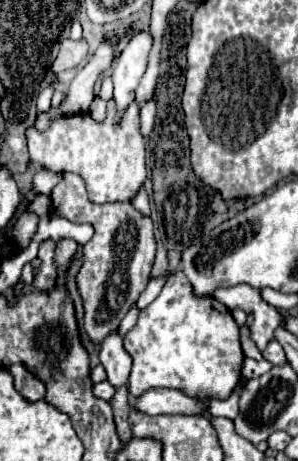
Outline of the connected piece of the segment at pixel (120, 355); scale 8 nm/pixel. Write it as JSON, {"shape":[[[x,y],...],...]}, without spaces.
{"shape":[[[117,330],[111,332],[111,336],[103,338],[99,358],[107,370],[107,380],[115,388],[121,388],[123,384],[127,384],[129,372],[131,372],[131,356],[123,348],[123,338]]]}

